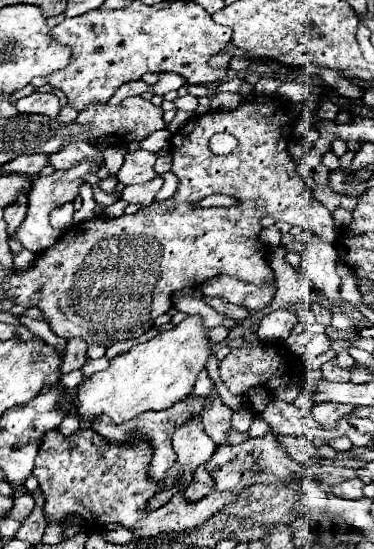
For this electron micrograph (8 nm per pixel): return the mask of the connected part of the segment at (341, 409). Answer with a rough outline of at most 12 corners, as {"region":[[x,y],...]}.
{"region":[[336,402],[316,404],[312,410],[314,422],[322,428],[332,428],[352,406]]}

